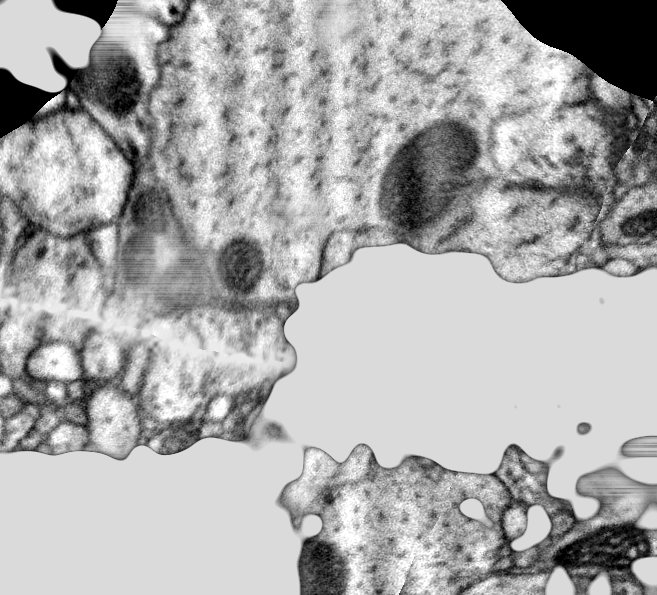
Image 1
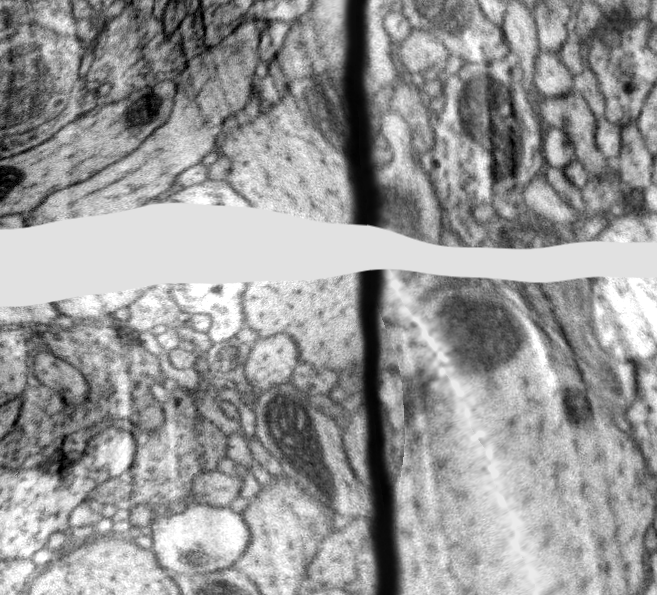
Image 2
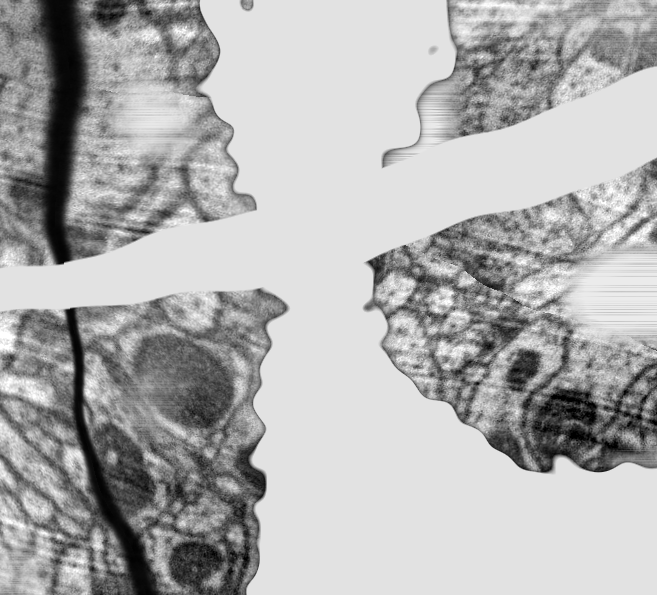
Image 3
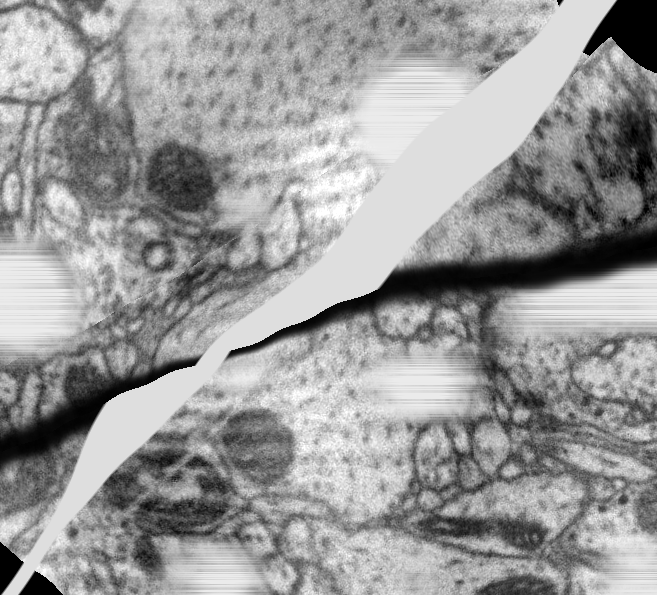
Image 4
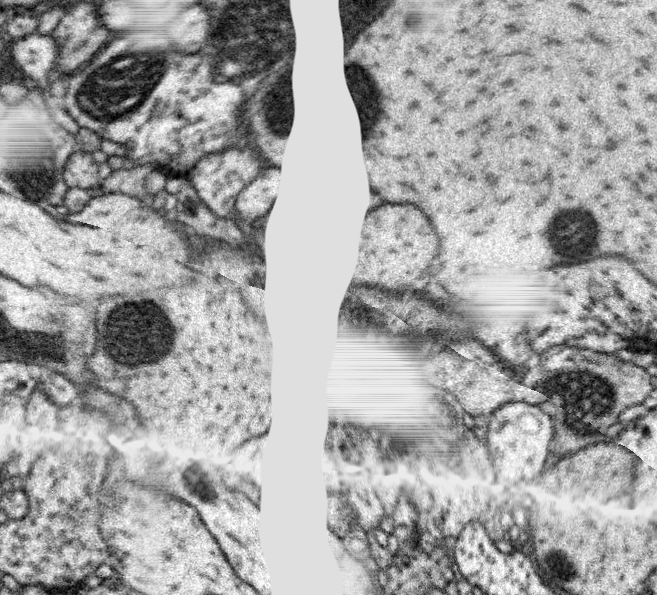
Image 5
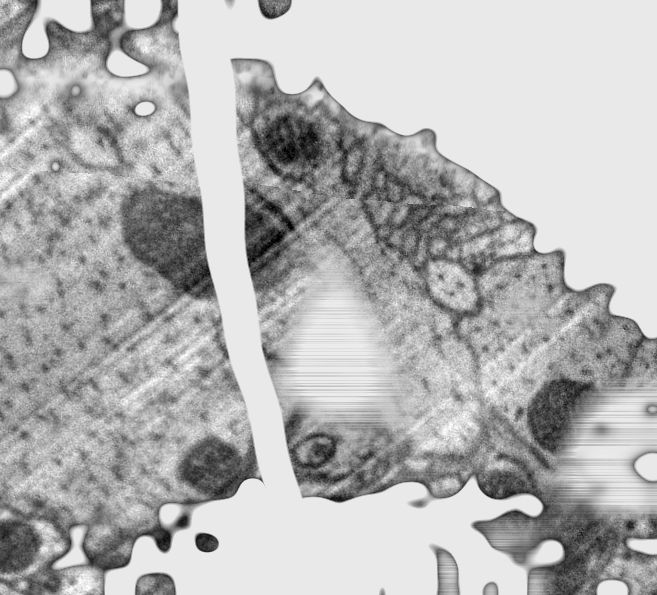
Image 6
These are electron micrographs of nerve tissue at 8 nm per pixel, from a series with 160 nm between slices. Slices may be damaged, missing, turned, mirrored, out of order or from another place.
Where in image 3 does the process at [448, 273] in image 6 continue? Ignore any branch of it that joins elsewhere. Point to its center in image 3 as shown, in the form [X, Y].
[391, 294]

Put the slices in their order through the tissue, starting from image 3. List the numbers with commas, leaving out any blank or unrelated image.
3, 2, 5, 4, 1, 6

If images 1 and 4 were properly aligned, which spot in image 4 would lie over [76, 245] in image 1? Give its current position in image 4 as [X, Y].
[2, 108]

